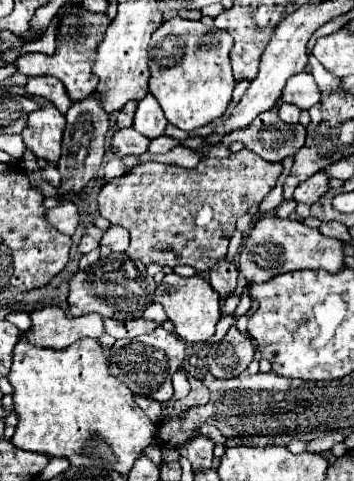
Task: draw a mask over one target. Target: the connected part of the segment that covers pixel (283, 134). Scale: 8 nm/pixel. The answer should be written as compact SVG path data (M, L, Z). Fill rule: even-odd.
M278 100L272 110L260 114L250 128L228 134L222 140L222 146L230 146L232 142L240 140L246 144L248 150L256 152L268 162L282 162L284 158L294 156L304 146L306 128L302 124L280 122L276 112L280 102L282 100Z

